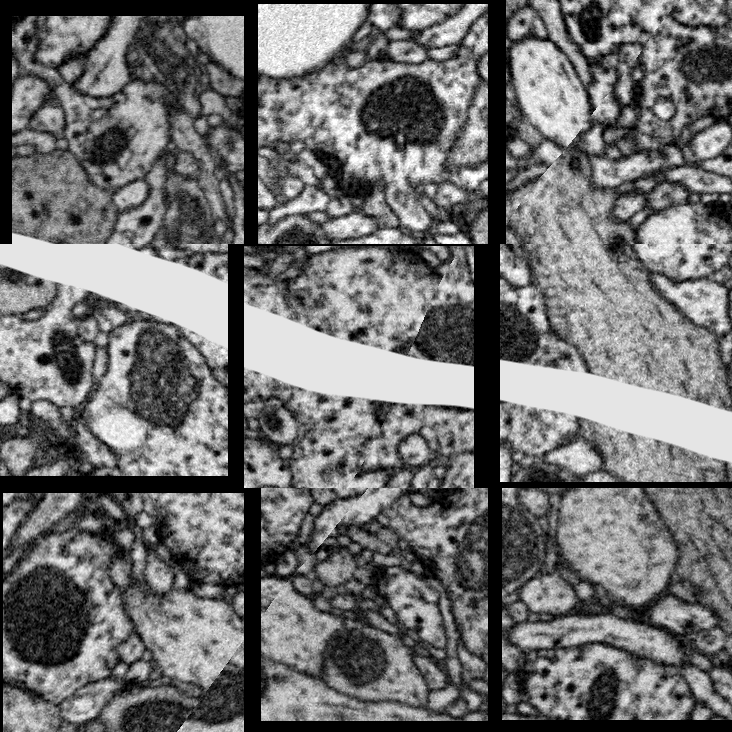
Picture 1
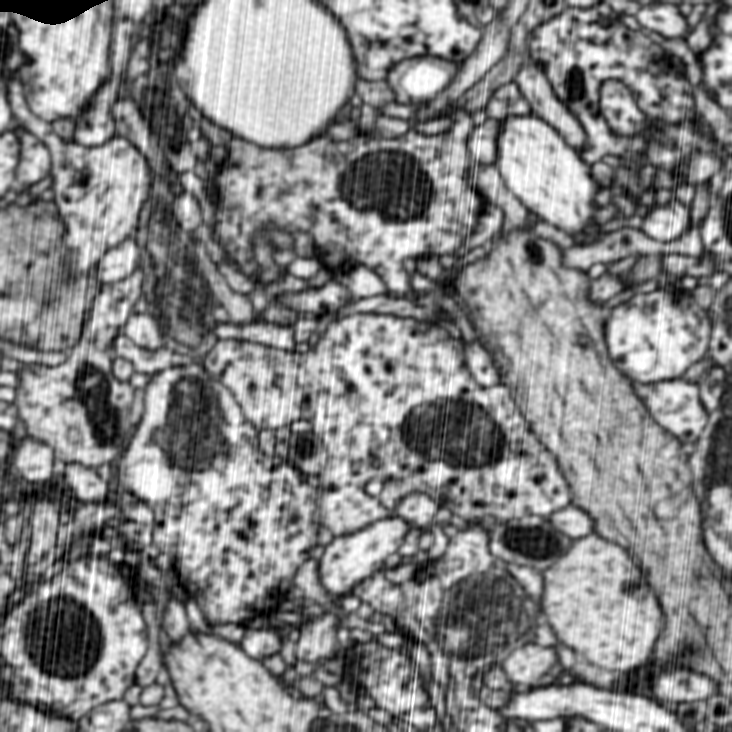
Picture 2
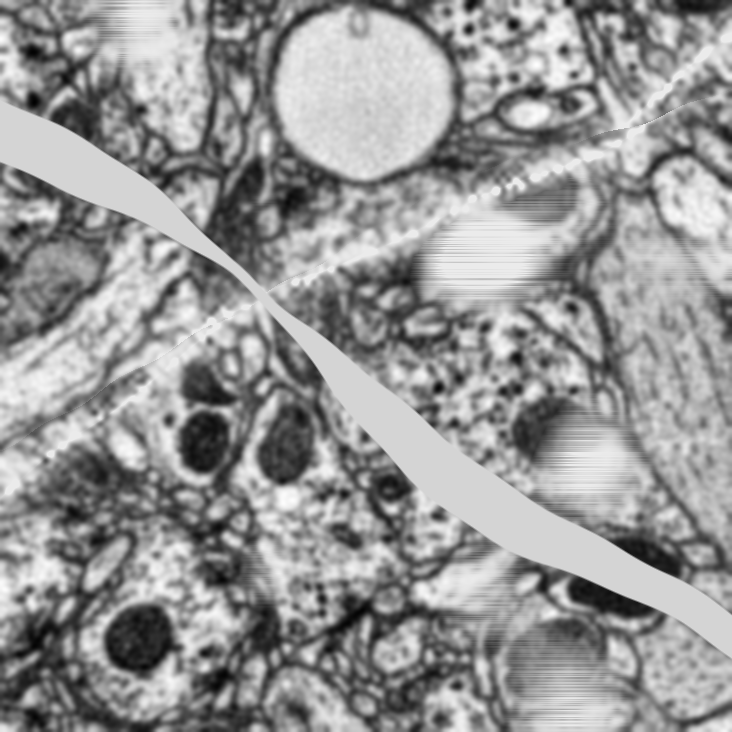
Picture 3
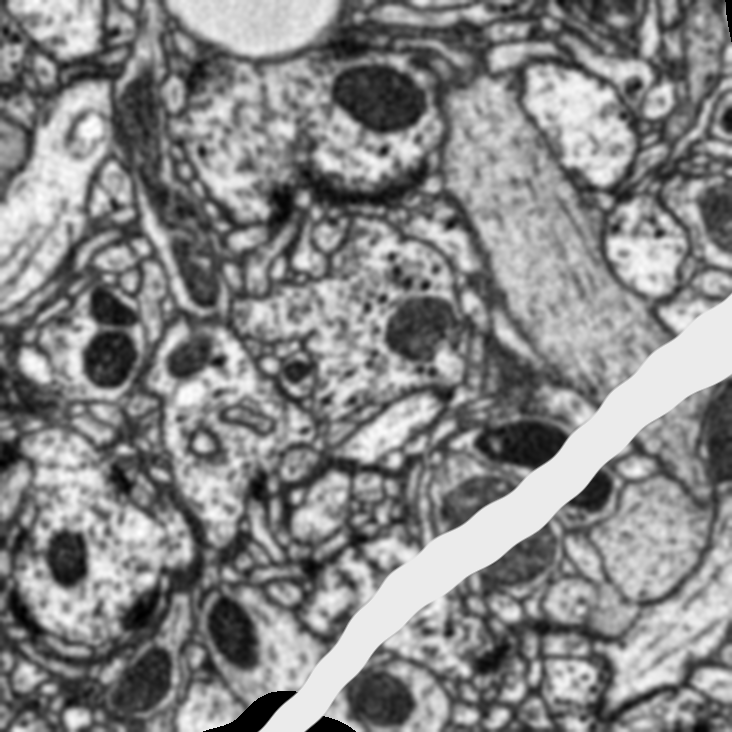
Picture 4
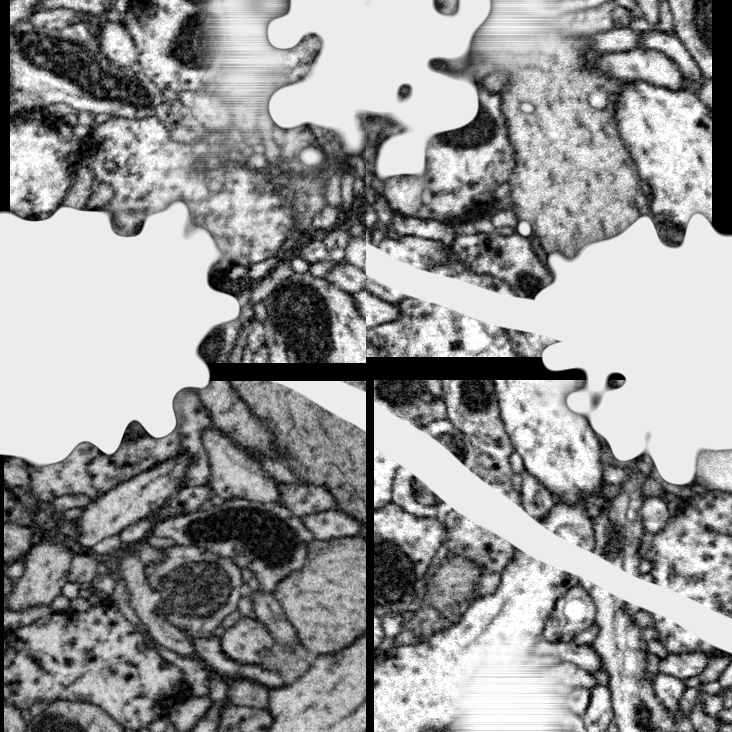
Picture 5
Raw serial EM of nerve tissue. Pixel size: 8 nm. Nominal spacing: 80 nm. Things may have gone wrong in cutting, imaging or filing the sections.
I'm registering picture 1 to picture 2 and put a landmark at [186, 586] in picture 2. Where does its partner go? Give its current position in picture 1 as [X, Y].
[173, 554]

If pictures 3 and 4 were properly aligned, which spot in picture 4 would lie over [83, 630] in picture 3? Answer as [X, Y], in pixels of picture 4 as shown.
[14, 552]

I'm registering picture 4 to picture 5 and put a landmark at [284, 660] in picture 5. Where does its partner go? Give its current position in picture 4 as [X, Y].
[608, 613]

